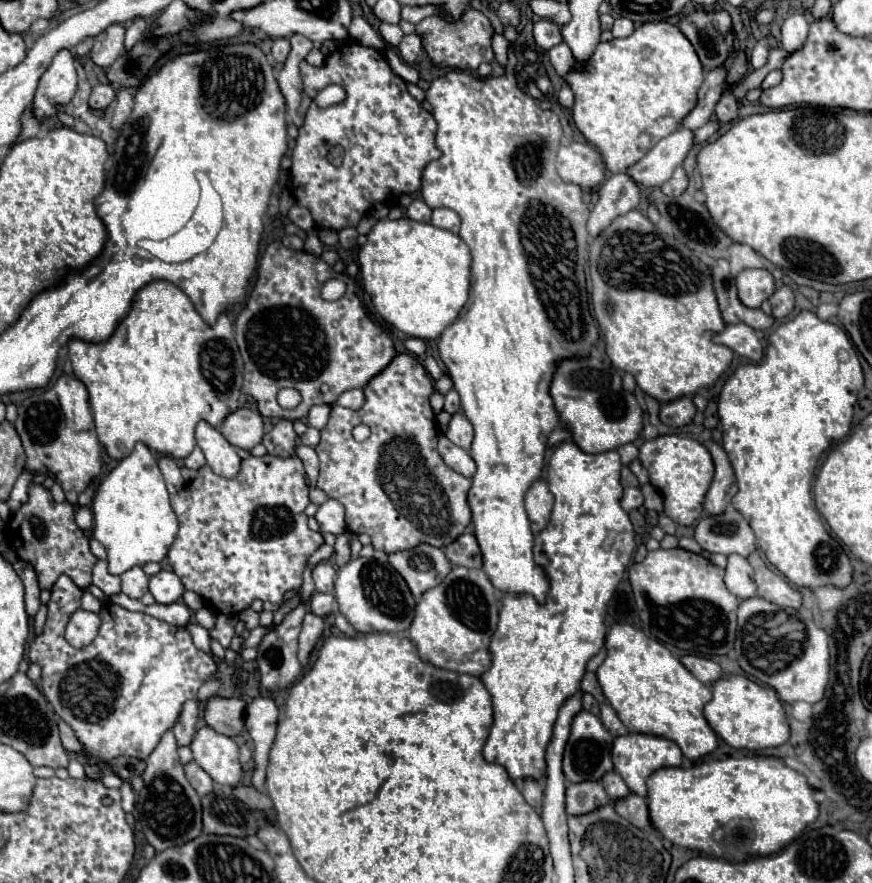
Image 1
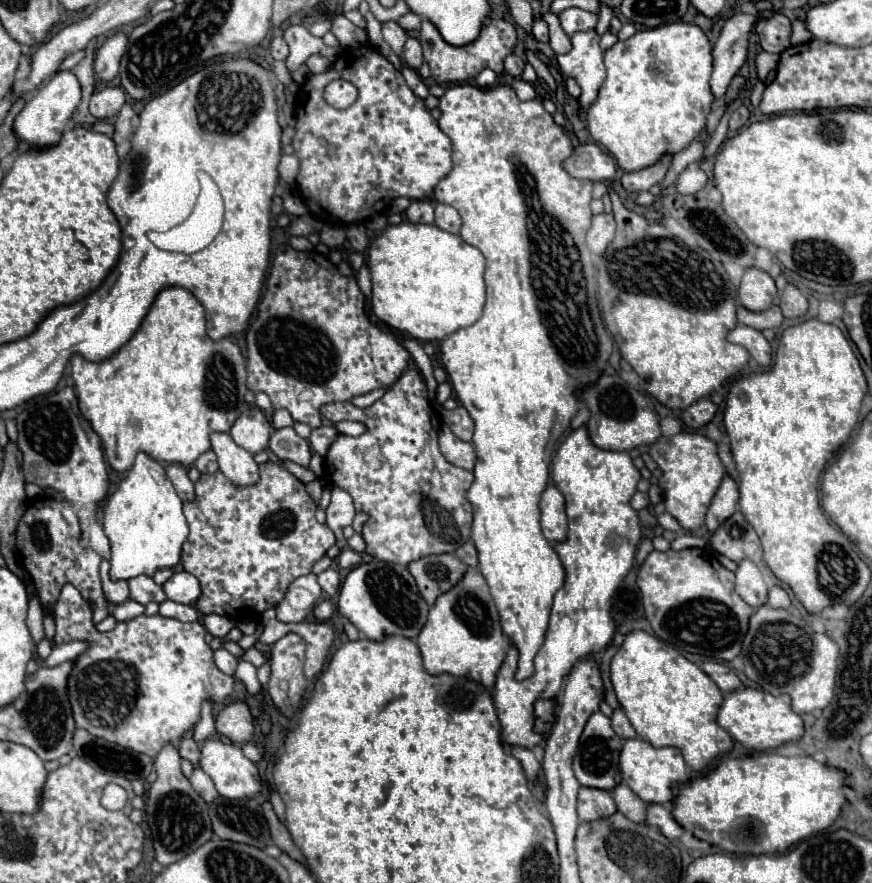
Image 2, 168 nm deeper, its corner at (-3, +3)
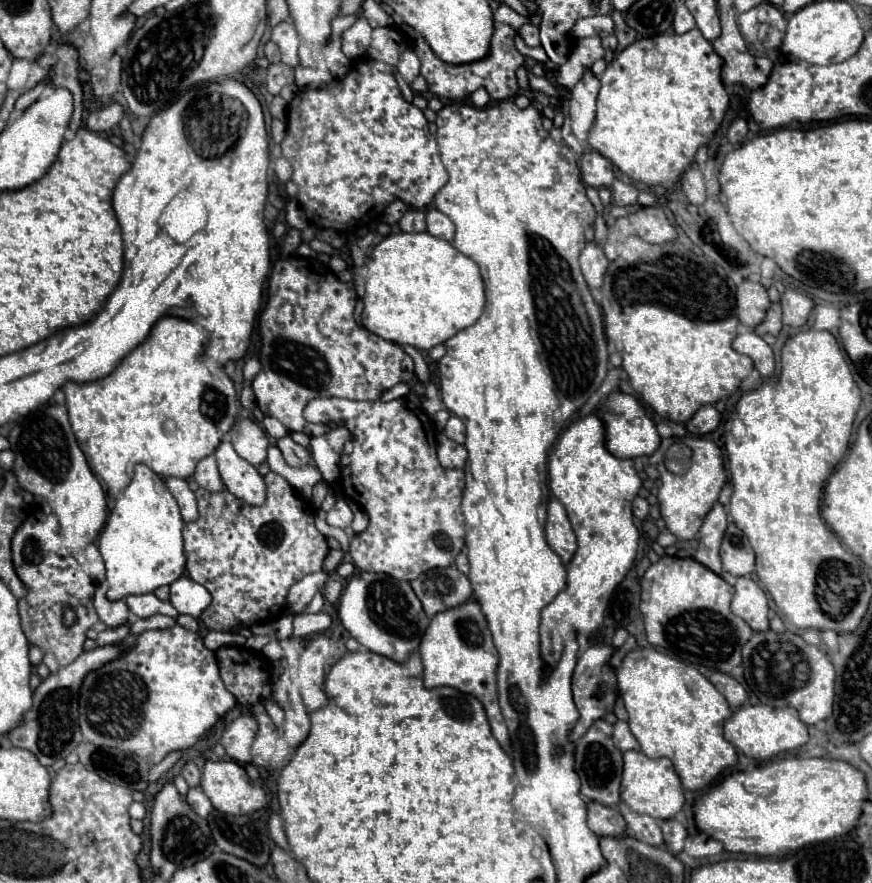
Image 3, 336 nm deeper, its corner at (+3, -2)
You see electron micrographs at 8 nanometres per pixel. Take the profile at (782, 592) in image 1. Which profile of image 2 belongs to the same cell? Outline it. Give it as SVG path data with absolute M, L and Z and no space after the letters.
M772 587L770 591L768 591L768 605L772 605L772 607L784 607L784 609L788 609L790 605L792 605L792 601L790 601L790 597L788 597L788 593L782 589L782 587Z

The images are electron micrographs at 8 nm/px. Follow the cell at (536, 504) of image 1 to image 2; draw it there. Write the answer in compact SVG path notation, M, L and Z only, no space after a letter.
M548 485L540 497L540 513L542 513L542 533L550 543L562 541L566 537L566 513L564 513L564 495Z

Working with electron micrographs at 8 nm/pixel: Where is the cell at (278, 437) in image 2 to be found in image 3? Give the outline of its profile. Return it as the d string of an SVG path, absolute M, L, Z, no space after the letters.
M284 436L280 440L276 440L276 446L280 448L284 460L290 464L290 466L306 466L310 462L310 450L296 444L290 436Z

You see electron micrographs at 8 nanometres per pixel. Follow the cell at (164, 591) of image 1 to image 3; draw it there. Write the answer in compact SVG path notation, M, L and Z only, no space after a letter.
M182 576L182 578L178 578L178 582L170 584L170 604L180 614L198 618L208 608L210 602L212 602L210 592L188 576Z

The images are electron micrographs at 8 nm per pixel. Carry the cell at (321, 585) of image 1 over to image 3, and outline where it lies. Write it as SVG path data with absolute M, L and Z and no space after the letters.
M328 580L326 584L324 584L324 588L322 588L322 594L324 594L324 598L328 600L328 602L338 602L338 598L340 598L340 592L342 592L342 584L338 582L338 580Z

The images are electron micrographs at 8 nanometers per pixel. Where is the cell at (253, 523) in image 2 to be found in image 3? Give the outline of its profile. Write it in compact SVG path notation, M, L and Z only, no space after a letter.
M268 472L264 476L268 498L262 506L250 506L240 502L228 490L208 492L198 488L198 520L184 524L184 554L186 554L186 572L194 582L200 582L210 590L212 604L202 612L200 622L208 630L230 630L230 628L248 628L258 620L278 618L286 606L286 594L290 586L310 572L320 572L322 562L328 554L326 538L316 530L314 516L304 508L302 500L294 494L292 486L278 474Z

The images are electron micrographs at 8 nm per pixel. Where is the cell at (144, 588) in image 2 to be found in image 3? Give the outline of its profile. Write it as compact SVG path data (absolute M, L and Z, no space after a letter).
M140 594L138 598L126 598L126 604L128 604L130 612L136 614L138 618L148 618L152 614L166 614L172 618L178 616L176 608L170 602L162 602L154 594Z

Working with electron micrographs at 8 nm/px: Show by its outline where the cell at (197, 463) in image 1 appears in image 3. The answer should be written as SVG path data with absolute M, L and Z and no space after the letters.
M212 454L206 456L206 458L202 458L202 460L198 462L196 472L194 472L194 480L196 480L202 488L206 488L206 490L210 490L210 492L218 492L218 490L224 488L222 478L220 478L220 474L218 474L216 458L214 458Z

